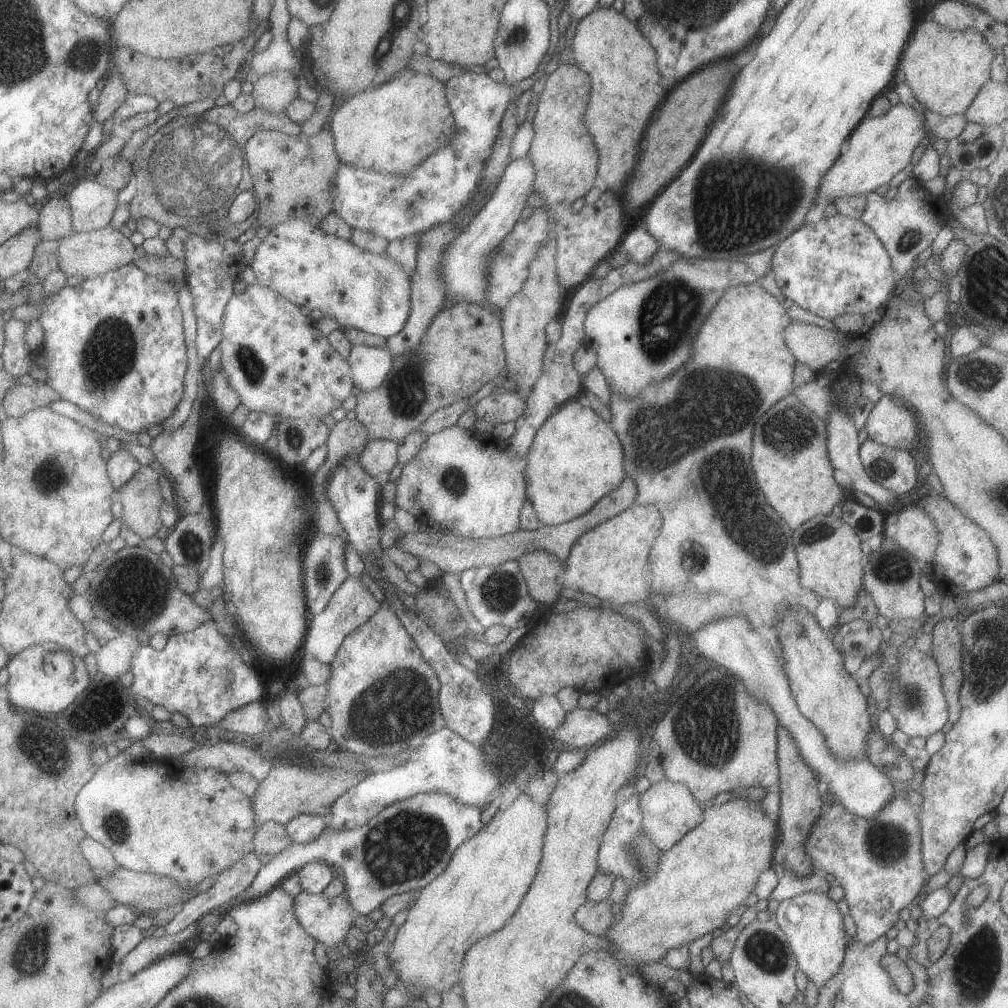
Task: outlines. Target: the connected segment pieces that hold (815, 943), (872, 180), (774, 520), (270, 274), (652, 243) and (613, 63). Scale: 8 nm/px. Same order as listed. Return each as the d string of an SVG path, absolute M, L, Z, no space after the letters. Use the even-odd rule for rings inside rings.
M807 892L783 900L776 909L777 923L786 933L799 969L820 988L839 973L850 940L844 931L844 919L827 893Z
M904 103L892 106L879 117L864 116L848 136L841 155L822 177L815 204L821 198L829 198L833 203L841 196L874 193L876 188L889 183L895 175L910 166L914 149L924 140L927 131L925 116Z
M756 283L736 285L714 306L706 324L700 328L694 344L692 358L660 384L650 384L642 394L624 398L611 391L611 424L618 428L622 444L626 444L625 471L636 484L638 492L635 502L652 504L664 516L664 526L656 544L650 551L652 562L652 606L653 614L664 624L672 628L684 628L685 632L695 633L714 621L742 615L744 618L752 612L762 616L766 626L782 620L782 608L806 608L814 614L820 604L813 590L806 590L798 584L798 560L794 550L793 529L780 518L774 508L762 496L754 470L752 470L752 432L756 420L781 398L794 393L792 374L797 360L784 342L786 327L791 316L782 308L777 298L766 292ZM664 456L682 456L674 464L664 466ZM680 542L682 542L682 590L680 590ZM758 556L778 556L770 562L764 562Z
M309 218L292 219L273 228L260 246L253 262L260 284L282 293L298 306L321 310L338 320L341 328L360 329L373 335L392 338L399 335L413 315L413 274L388 251L373 253L356 245L352 239L326 231Z
M640 222L636 228L628 230L618 250L627 253L630 261L645 263L657 253L659 247L659 242L647 231L645 222Z
M597 7L582 18L572 54L576 64L589 73L592 80L585 123L590 124L598 152L602 152L602 168L598 168L598 176L610 190L620 192L638 164L644 128L666 96L666 90L660 88L662 76L658 72L657 52L629 17L616 12L613 7Z

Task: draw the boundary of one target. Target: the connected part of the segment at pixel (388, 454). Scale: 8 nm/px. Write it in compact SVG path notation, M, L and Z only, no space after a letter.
M382 439L369 442L366 450L361 454L361 461L365 469L374 476L382 472L391 473L400 460L401 442Z

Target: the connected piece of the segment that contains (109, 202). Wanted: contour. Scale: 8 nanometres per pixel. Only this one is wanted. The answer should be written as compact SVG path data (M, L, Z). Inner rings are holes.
M86 174L66 188L66 193L74 209L76 232L92 232L113 224L120 206L115 188L104 185L95 175Z

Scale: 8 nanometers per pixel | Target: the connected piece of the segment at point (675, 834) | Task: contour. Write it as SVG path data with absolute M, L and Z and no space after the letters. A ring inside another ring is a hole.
M666 778L652 783L641 795L641 807L644 809L645 833L661 852L670 850L687 832L702 824L704 820L704 807L694 798L686 784L673 783Z

